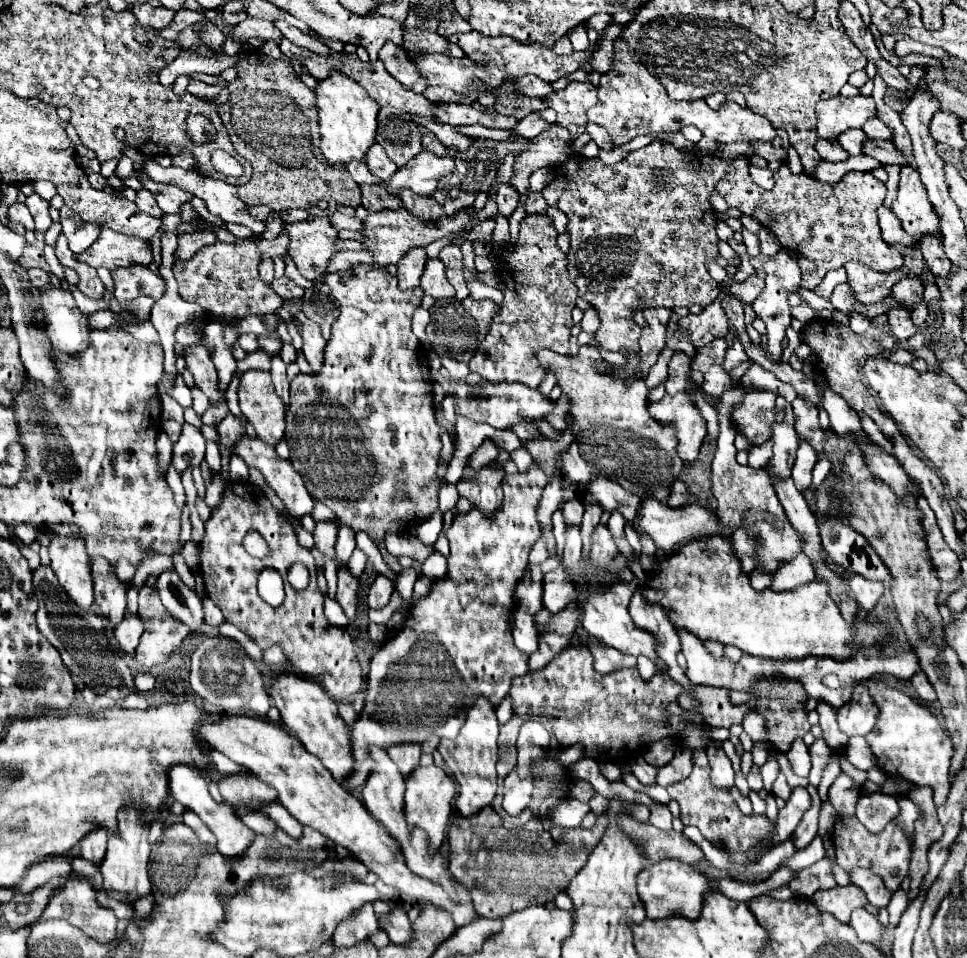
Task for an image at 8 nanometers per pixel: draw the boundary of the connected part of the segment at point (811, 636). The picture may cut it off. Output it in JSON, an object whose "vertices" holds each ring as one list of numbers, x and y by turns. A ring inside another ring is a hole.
{"vertices":[[726,536,686,542,668,560,654,566,644,594,646,600,666,608,674,626,686,628,698,638,732,644,758,658,796,660,806,656,834,656,846,660,856,646,870,648,882,644,888,630,884,622,870,620,868,614,846,622,830,598,826,582,808,582,784,592,772,588,754,590,750,574,742,570,734,546],[702,544,710,544,710,552]]}

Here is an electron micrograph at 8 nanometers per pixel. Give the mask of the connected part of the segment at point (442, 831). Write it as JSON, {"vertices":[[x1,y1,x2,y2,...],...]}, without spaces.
{"vertices":[[432,766,428,770,420,770,416,768,414,772,410,772,406,776,406,794,404,794,404,814,406,814,406,822,410,826,418,826,428,834,428,842,430,848,436,850,442,846,446,832,448,832,448,824,452,818,452,800,456,796,456,782,452,776,448,776,444,770]]}

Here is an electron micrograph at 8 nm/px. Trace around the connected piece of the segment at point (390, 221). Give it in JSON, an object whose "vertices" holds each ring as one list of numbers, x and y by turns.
{"vertices":[[400,208,396,212,392,210,378,210,378,212,370,212,368,220,364,222,366,226,366,246,368,252,372,252,374,256,374,266,386,266,386,264,396,264,408,250,412,248,426,248,430,242,450,236,450,234,460,234,472,220,472,212,476,212,474,208,462,208,456,212,456,216,446,216,438,222,422,222,418,220,412,212,408,212,406,208]]}

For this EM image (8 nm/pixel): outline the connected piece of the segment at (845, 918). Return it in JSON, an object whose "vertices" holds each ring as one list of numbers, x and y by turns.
{"vertices":[[848,884,848,886,836,886,830,890,818,890,812,896,812,902,816,904,816,908,820,912,828,912,832,914,836,920,848,924,850,922,850,914,854,908,866,908,870,912,878,912,876,908,870,906,870,902,866,900,864,892,856,886,856,884]]}

